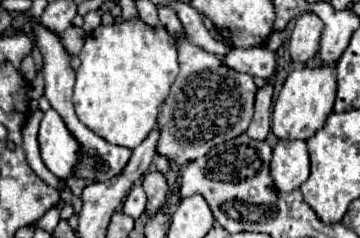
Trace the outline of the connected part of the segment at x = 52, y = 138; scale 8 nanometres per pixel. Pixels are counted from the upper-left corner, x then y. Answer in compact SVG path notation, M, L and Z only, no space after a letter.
M48 109L44 113L38 131L38 145L48 171L60 179L70 179L74 175L74 163L78 163L78 141L70 135L70 129L58 111Z

